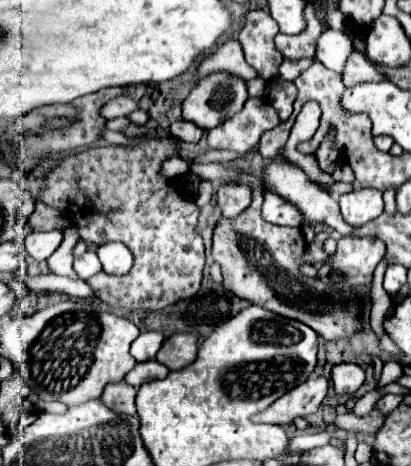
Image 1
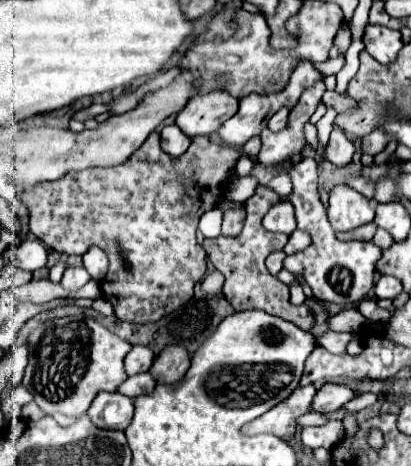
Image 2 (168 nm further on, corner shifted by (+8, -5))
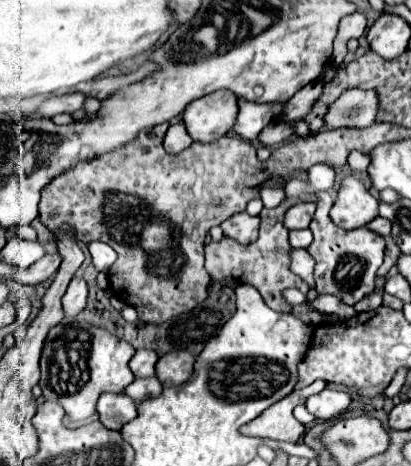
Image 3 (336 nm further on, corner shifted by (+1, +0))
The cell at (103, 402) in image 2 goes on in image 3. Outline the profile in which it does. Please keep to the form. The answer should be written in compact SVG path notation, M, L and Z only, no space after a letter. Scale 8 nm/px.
M103 394L97 404L99 420L109 430L121 430L123 424L137 416L137 406L127 394Z

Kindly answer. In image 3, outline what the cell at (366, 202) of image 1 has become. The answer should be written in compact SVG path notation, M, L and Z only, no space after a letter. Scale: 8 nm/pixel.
M349 176L341 182L337 200L331 208L331 220L345 230L355 230L377 218L377 206L379 200L375 200L357 178Z

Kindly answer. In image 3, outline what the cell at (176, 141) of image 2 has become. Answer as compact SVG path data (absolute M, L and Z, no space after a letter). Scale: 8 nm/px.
M171 124L169 126L169 130L167 130L167 134L165 134L165 150L169 152L169 154L179 154L179 152L183 152L185 148L189 148L191 146L191 136L187 134L187 128L185 128L185 124Z

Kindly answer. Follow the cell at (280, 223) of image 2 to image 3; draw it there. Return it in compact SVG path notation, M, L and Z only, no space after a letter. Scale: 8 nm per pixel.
M301 202L301 204L295 204L287 210L285 214L285 226L289 230L295 230L295 228L309 228L311 224L311 218L315 214L315 202Z

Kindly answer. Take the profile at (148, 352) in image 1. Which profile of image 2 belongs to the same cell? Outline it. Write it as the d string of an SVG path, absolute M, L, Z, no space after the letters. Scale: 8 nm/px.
M134 345L130 349L130 353L126 355L126 359L124 359L126 373L128 375L136 375L136 373L142 373L142 371L148 371L150 365L152 365L152 359L154 359L154 353L152 353L150 347Z

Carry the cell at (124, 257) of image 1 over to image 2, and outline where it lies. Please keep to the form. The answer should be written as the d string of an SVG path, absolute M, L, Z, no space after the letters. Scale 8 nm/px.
M92 247L88 249L88 253L84 255L84 269L90 273L90 277L94 281L102 281L104 273L108 271L108 257L102 249Z

